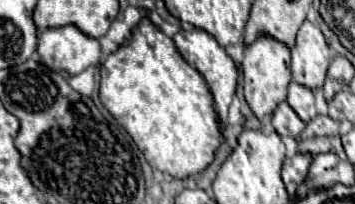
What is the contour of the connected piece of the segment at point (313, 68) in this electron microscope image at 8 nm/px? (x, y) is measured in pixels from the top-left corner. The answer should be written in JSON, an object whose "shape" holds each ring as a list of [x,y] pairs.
{"shape":[[[304,22],[298,30],[292,52],[292,78],[308,88],[320,88],[326,78],[334,50],[326,44],[324,34],[312,22]]]}

